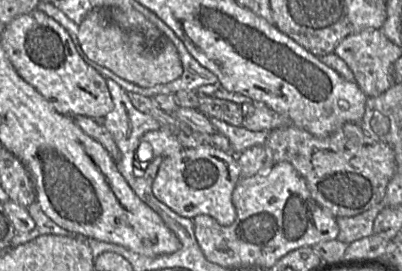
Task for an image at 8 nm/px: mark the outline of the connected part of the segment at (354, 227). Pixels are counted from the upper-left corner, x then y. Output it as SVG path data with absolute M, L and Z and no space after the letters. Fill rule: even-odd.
M381 201L372 208L351 217L336 217L339 226L337 240L350 244L353 241L369 236L373 233L376 216L384 209Z

